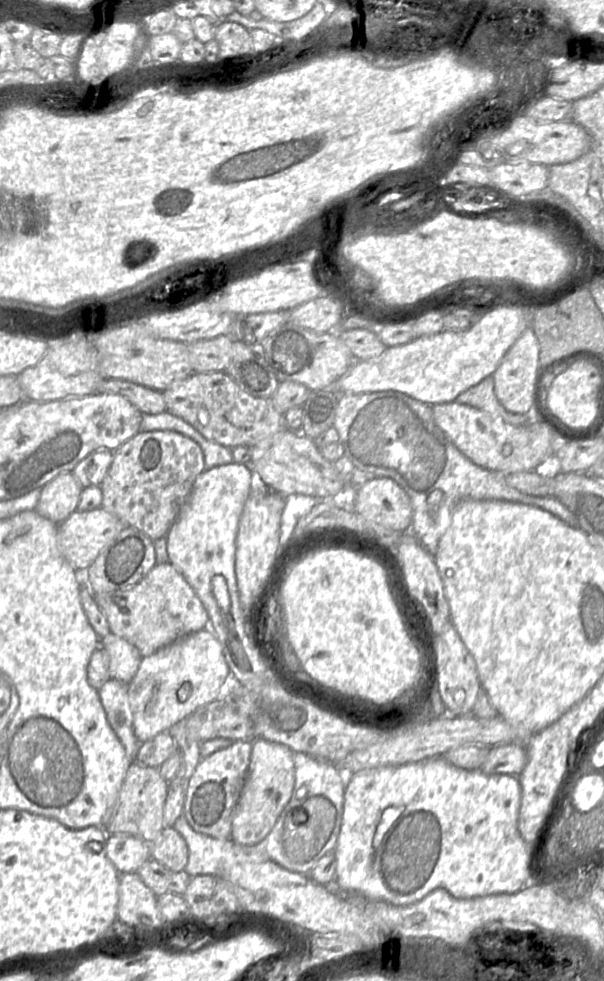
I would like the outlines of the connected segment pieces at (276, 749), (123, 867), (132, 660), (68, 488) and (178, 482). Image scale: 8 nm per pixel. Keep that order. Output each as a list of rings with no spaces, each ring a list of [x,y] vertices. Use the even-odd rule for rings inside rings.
[[[264,739],[252,741],[249,768],[232,819],[231,839],[240,845],[255,845],[274,827],[289,802],[295,782],[292,750]]]
[[[126,833],[107,836],[107,856],[120,874],[136,872],[151,858],[151,845],[145,840]]]
[[[112,632],[100,639],[100,646],[109,655],[111,679],[129,685],[142,660],[139,650],[127,640]]]
[[[72,472],[62,473],[41,488],[35,510],[59,525],[77,511],[82,490]]]
[[[172,431],[139,432],[113,452],[112,463],[100,485],[103,495],[101,507],[117,517],[125,527],[135,528],[155,541],[166,537],[195,479],[204,470],[202,449],[192,439]]]

